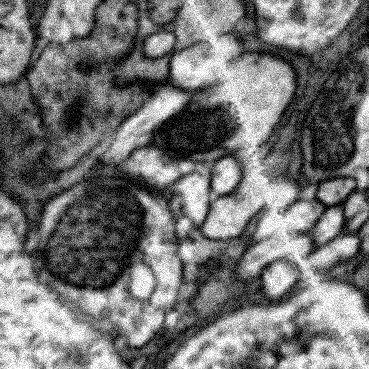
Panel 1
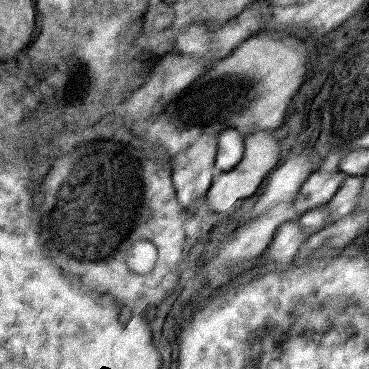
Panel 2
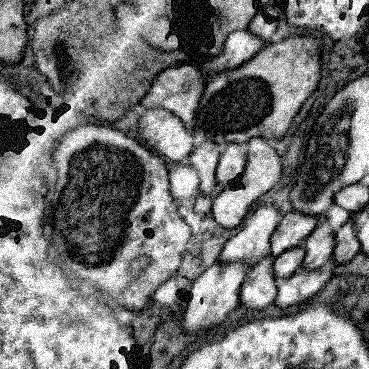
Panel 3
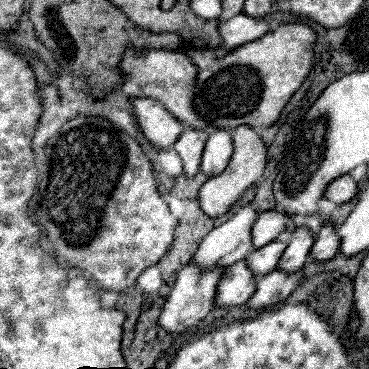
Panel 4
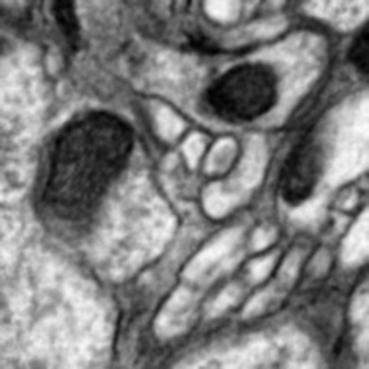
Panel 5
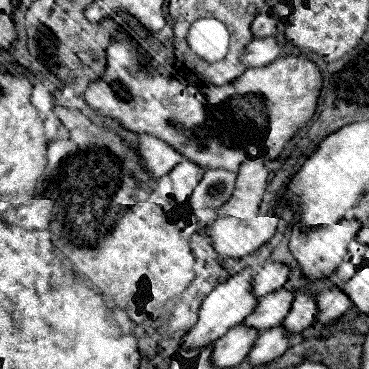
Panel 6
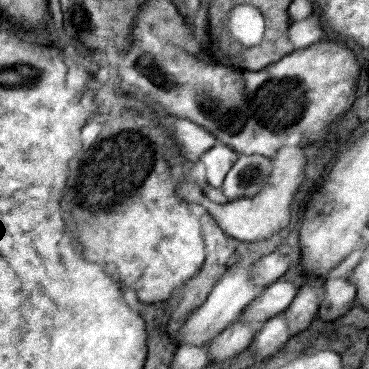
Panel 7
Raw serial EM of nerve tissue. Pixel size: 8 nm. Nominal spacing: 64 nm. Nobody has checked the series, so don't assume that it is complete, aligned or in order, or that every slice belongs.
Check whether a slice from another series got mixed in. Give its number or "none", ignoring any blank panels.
none

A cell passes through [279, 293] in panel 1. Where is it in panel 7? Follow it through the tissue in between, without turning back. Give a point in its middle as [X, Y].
[228, 345]

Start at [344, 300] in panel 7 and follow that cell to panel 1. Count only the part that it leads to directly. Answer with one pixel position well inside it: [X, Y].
[357, 208]

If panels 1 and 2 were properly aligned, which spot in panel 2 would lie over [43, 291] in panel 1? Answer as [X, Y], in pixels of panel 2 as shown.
[46, 267]

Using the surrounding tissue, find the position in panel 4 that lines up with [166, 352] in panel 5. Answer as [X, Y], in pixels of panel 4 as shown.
[171, 351]

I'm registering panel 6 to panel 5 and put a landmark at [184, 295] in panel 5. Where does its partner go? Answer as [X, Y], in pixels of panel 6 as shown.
[203, 332]

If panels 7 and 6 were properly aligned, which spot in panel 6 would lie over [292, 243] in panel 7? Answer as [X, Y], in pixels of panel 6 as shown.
[282, 260]

